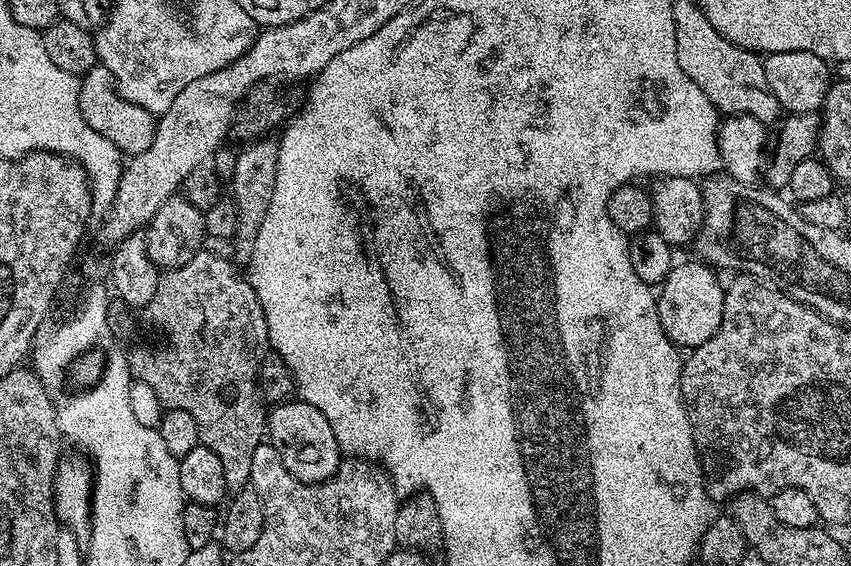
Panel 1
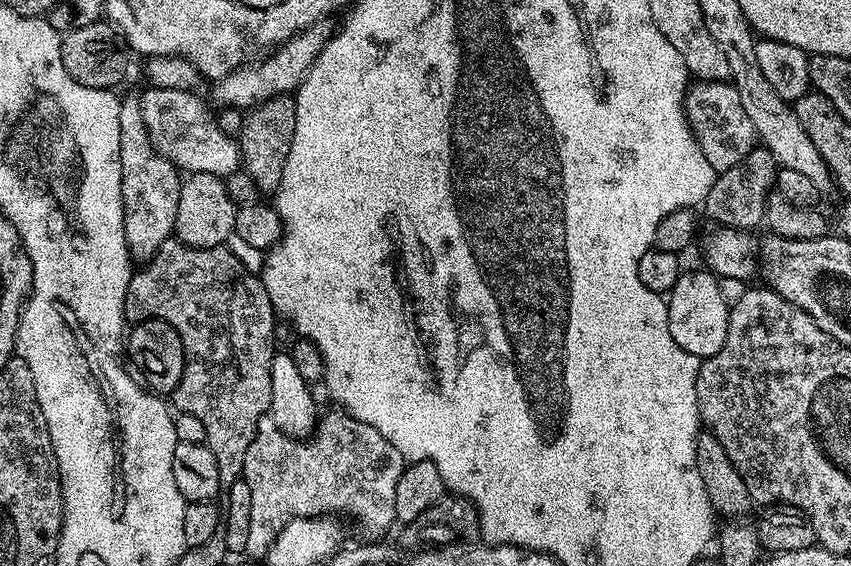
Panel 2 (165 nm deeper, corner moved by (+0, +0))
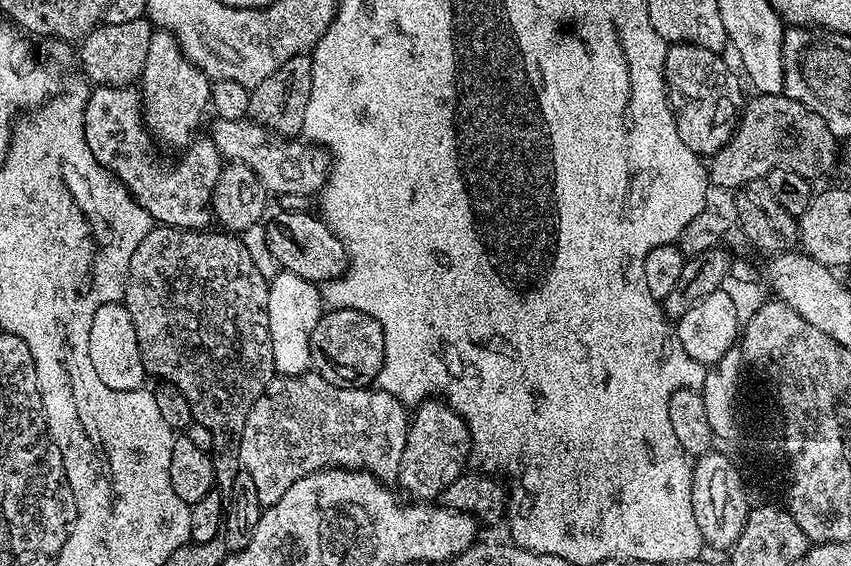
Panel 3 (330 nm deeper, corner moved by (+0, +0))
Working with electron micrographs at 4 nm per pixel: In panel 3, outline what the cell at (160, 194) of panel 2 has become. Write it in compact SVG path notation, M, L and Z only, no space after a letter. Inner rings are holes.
M163 30L153 31L150 38L150 50L146 53L146 66L142 70L138 81L138 91L142 97L144 109L144 123L147 124L149 132L157 141L160 140L168 148L183 150L192 143L196 127L204 116L204 111L209 111L211 90L213 81L201 70L197 64L192 64L186 58L186 54L180 48L180 43L170 32Z

